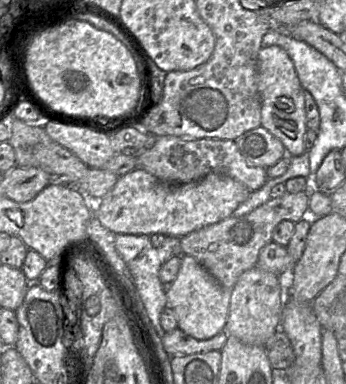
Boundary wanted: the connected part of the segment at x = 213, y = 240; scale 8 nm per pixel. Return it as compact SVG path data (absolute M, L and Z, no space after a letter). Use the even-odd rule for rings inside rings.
M309 192L286 193L244 216L230 216L181 237L181 254L194 257L223 287L231 289L243 272L257 264L260 250L273 241L273 230L280 222L297 223L309 217Z

